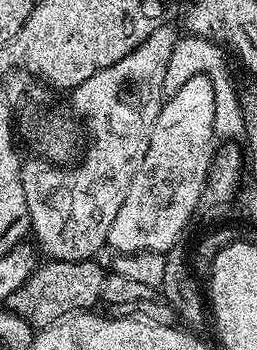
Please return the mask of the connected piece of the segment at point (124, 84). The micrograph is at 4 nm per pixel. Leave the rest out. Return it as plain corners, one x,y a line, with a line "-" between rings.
156,25
151,35
136,50
129,52
129,56
117,60
117,64
109,64
109,68
101,68
101,72
93,72
93,76
89,76
85,84
70,91
71,106
79,113
77,118
85,131
83,163
80,166
52,168
35,156
22,163
21,184
25,188
25,204
31,217
30,233
33,238
35,234
34,245
40,251
43,249
48,259
57,262
85,262
94,259
95,253
107,246
107,234
113,228
113,220
121,209
129,182
145,156
151,125
163,107
166,66
169,64
176,41
177,33
175,34
173,27

